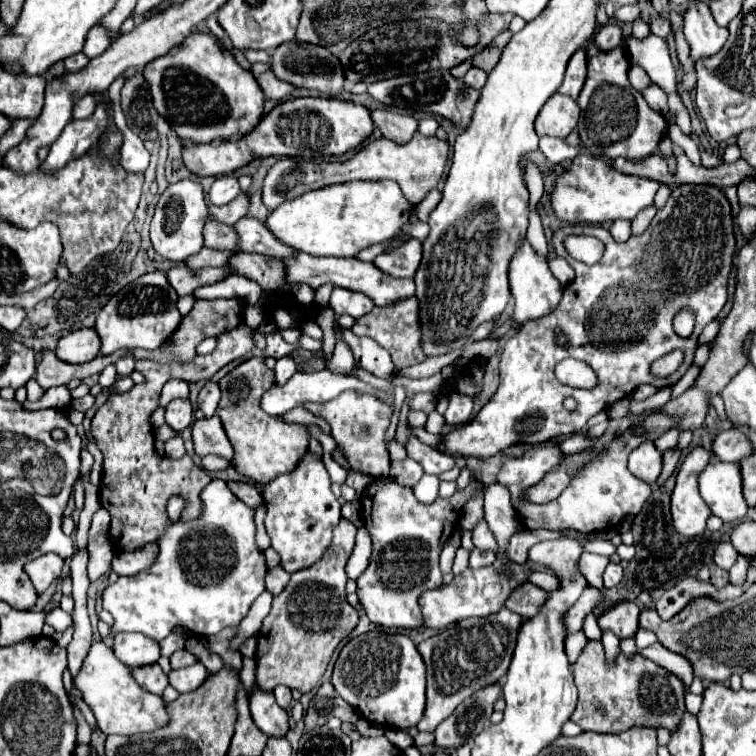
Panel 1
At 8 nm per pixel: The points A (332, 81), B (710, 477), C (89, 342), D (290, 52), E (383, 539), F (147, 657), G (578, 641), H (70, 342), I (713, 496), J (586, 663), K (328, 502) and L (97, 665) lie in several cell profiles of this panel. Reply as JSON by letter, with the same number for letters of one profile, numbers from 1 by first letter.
{"A":1,"B":2,"C":3,"D":1,"E":4,"F":5,"G":6,"H":3,"I":2,"J":7,"K":8,"L":9}

